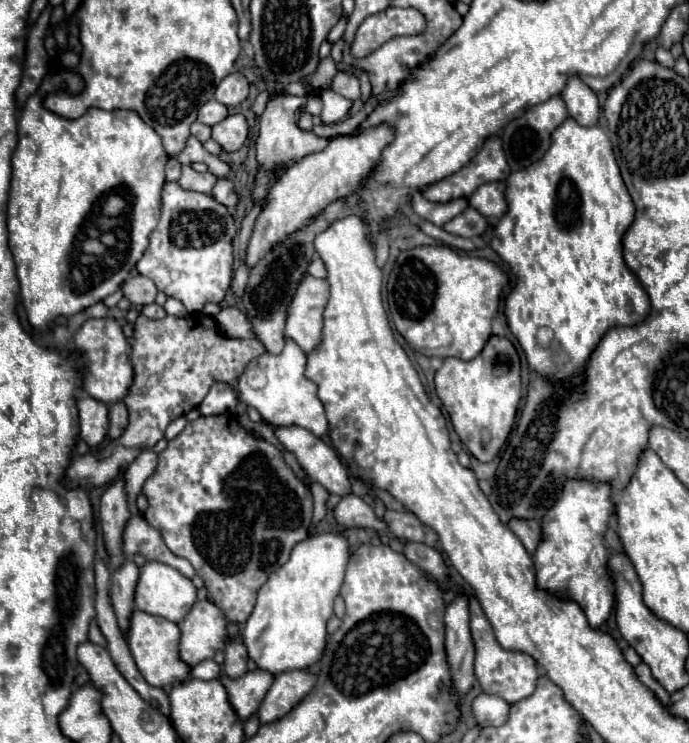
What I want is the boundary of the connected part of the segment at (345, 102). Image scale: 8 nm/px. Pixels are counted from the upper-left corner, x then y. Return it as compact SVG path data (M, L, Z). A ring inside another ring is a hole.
M332 89L322 91L320 97L322 97L322 103L324 103L324 109L322 109L322 115L320 115L324 123L338 123L338 121L342 121L348 115L350 107L352 107L350 99L334 93Z

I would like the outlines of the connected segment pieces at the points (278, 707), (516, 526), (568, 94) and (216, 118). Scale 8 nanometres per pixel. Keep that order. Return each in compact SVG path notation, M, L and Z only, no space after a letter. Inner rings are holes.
M308 669L280 673L258 709L260 721L276 721L278 717L282 717L282 713L286 713L290 705L296 705L298 701L302 701L302 697L306 697L306 693L310 693L314 683L316 675Z
M512 517L510 523L508 523L508 527L520 537L520 541L522 541L524 547L526 547L526 551L528 551L528 553L534 553L538 541L540 541L540 525L538 525L538 521Z
M570 77L566 89L562 91L562 99L568 107L568 115L582 127L598 125L600 105L596 93L584 85L578 77Z
M208 101L206 105L202 105L200 107L200 111L198 111L198 121L200 123L204 123L204 125L216 125L216 123L220 123L220 121L224 121L228 117L228 109L226 109L226 105L222 105L222 103L218 103L218 101Z

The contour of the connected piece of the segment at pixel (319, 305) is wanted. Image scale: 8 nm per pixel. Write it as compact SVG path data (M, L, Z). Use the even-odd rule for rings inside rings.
M306 275L294 301L290 303L290 313L286 319L286 337L298 343L304 353L316 351L322 343L322 317L330 297L328 283Z

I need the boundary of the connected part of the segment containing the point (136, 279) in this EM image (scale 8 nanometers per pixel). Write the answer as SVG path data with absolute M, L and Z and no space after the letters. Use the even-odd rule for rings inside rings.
M134 275L124 283L124 297L132 303L132 305L150 305L154 303L158 295L158 289L154 285L154 281L150 281L148 277L142 275Z

